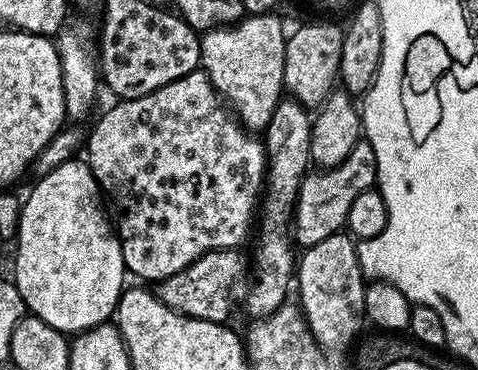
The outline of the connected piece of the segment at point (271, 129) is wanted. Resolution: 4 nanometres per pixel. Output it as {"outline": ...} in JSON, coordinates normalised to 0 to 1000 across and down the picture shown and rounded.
{"outline":[[[609,262],[588,265],[573,295],[573,316],[565,316],[565,338],[548,357],[552,408],[561,416],[561,459],[556,465],[559,524],[548,538],[548,578],[540,592],[540,635],[544,624],[544,670],[536,678],[536,757],[519,776],[519,841],[529,865],[554,862],[571,851],[582,832],[605,805],[603,762],[615,754],[615,657],[607,643],[607,595],[615,578],[619,535],[628,519],[628,492],[646,470],[653,416],[649,414],[649,359],[653,357],[655,314],[646,292],[632,286],[626,273]]]}

